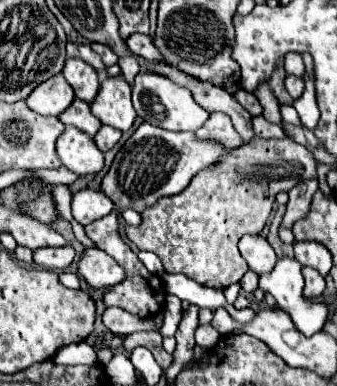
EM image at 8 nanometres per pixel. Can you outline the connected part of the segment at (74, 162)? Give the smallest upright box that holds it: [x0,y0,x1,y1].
[56,126,104,176]

